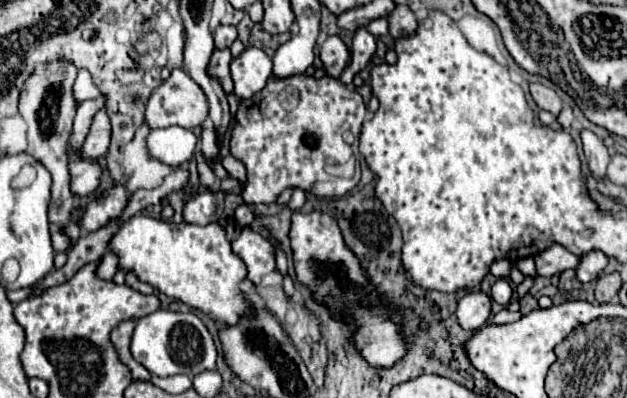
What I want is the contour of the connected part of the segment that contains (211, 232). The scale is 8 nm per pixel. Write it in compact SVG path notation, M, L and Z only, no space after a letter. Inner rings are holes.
M133 215L113 235L109 249L119 255L119 269L133 271L141 281L153 285L155 289L159 289L167 297L183 301L185 305L189 305L201 313L207 313L221 327L233 327L243 317L255 315L253 301L241 289L241 283L247 279L247 267L233 253L231 241L225 235L225 227L221 227L217 221L201 227L201 225L191 225L185 221L183 223L171 223L171 221L147 217L147 215Z

